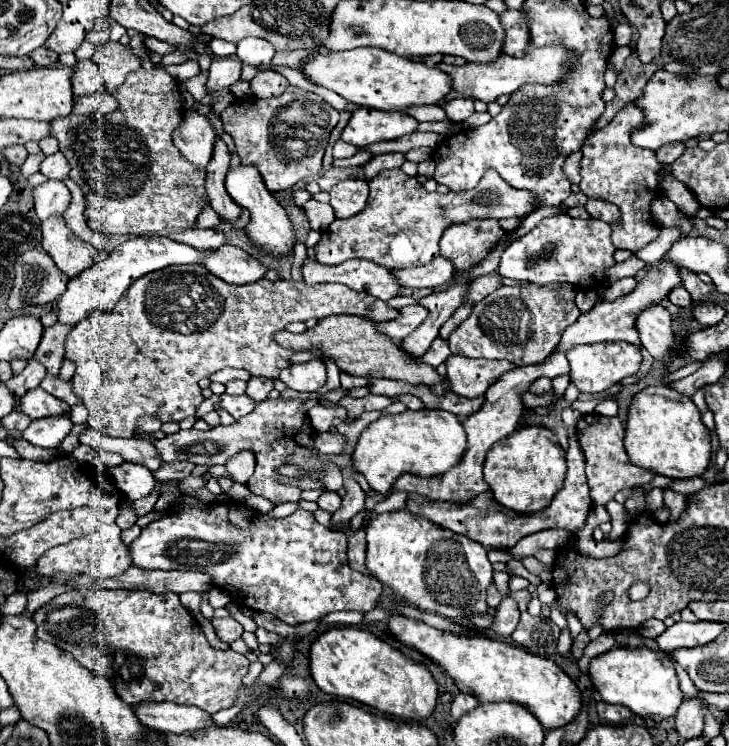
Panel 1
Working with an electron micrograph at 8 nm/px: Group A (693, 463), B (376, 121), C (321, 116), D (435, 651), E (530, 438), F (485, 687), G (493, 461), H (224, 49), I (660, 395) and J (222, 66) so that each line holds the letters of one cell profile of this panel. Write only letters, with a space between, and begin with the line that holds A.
A I
B
C
D F
E G
H
J

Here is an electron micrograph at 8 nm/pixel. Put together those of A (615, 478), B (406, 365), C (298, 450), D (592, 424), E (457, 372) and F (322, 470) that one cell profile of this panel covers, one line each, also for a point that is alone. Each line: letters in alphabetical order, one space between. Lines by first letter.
A D
B
C F
E

